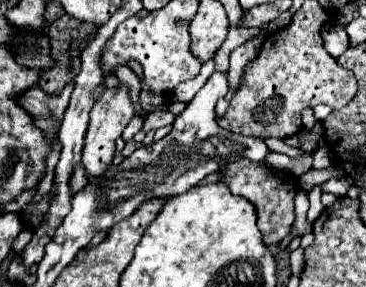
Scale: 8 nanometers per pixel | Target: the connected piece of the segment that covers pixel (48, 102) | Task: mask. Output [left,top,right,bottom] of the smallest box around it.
[22,80,74,120]

